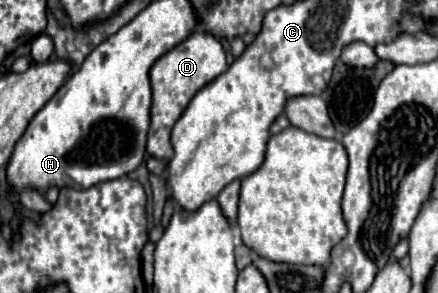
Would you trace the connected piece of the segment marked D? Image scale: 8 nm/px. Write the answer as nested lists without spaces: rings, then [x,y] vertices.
[[[191,32],[181,44],[163,54],[151,68],[151,88],[153,88],[153,104],[151,104],[151,130],[147,140],[147,154],[153,158],[169,160],[173,156],[173,148],[169,142],[169,134],[173,124],[179,120],[191,98],[217,76],[227,70],[225,50],[223,46],[207,32]]]

